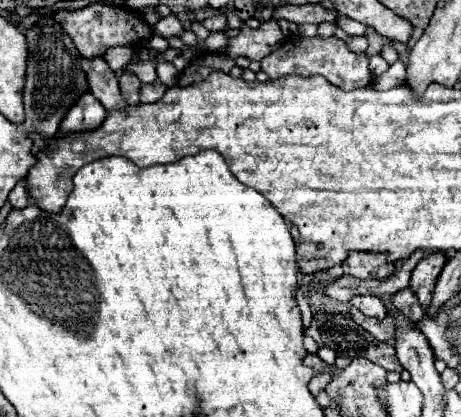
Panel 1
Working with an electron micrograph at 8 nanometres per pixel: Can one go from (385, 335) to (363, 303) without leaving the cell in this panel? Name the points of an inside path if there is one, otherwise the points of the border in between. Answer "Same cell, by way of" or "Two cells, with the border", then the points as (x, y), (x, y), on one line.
Two cells, with the border (350, 305), (352, 305), (354, 308), (357, 308), (362, 314), (365, 314), (369, 317), (373, 317), (373, 319), (383, 320), (385, 317), (388, 316)

